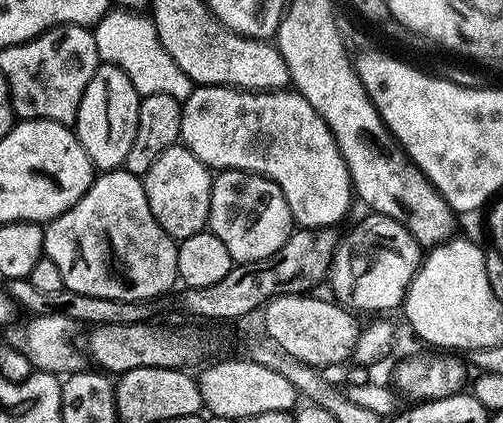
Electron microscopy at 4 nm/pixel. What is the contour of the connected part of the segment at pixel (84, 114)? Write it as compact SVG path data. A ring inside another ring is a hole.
M102 63L94 70L92 81L88 81L82 100L79 102L78 113L72 120L72 130L78 136L84 153L99 172L112 171L125 164L128 149L132 149L132 137L136 137L139 102L140 96L136 85L132 85L124 69L120 69L115 63Z

